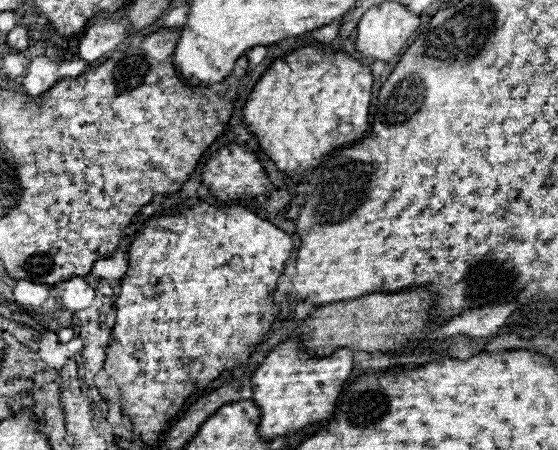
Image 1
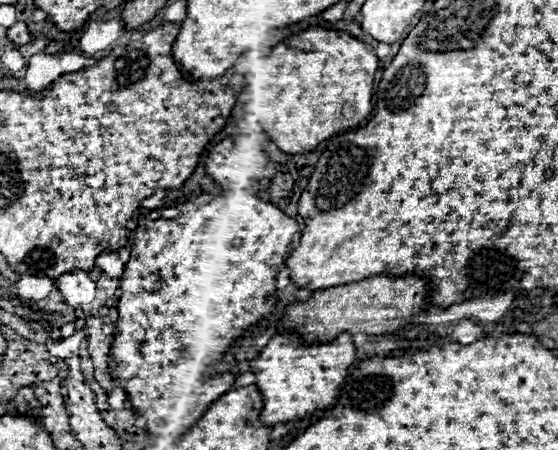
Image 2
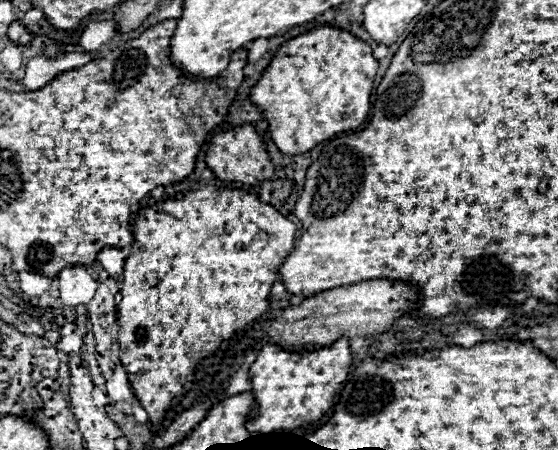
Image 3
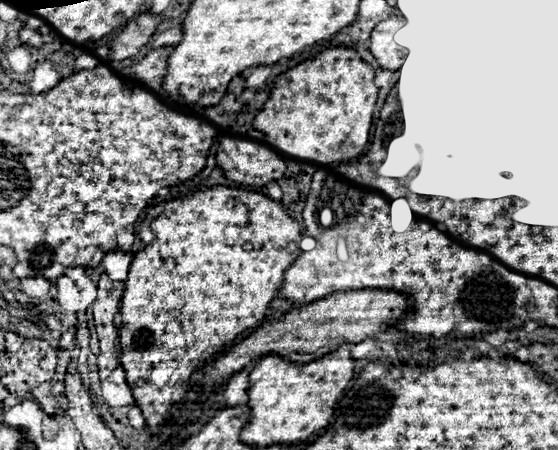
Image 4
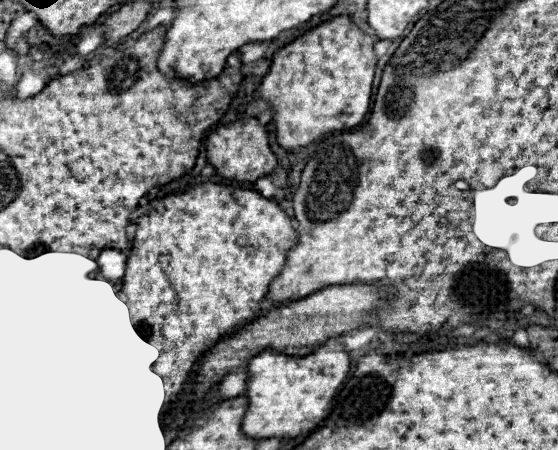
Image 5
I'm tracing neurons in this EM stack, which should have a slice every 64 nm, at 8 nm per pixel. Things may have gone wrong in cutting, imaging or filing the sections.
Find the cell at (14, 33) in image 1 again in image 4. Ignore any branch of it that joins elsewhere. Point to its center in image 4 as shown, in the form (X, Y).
(30, 37)

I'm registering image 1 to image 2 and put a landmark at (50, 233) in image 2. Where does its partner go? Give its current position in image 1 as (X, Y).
(48, 240)

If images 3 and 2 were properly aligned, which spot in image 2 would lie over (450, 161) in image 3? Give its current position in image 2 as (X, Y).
(451, 157)

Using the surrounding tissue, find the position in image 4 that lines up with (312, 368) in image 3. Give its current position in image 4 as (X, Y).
(314, 375)

